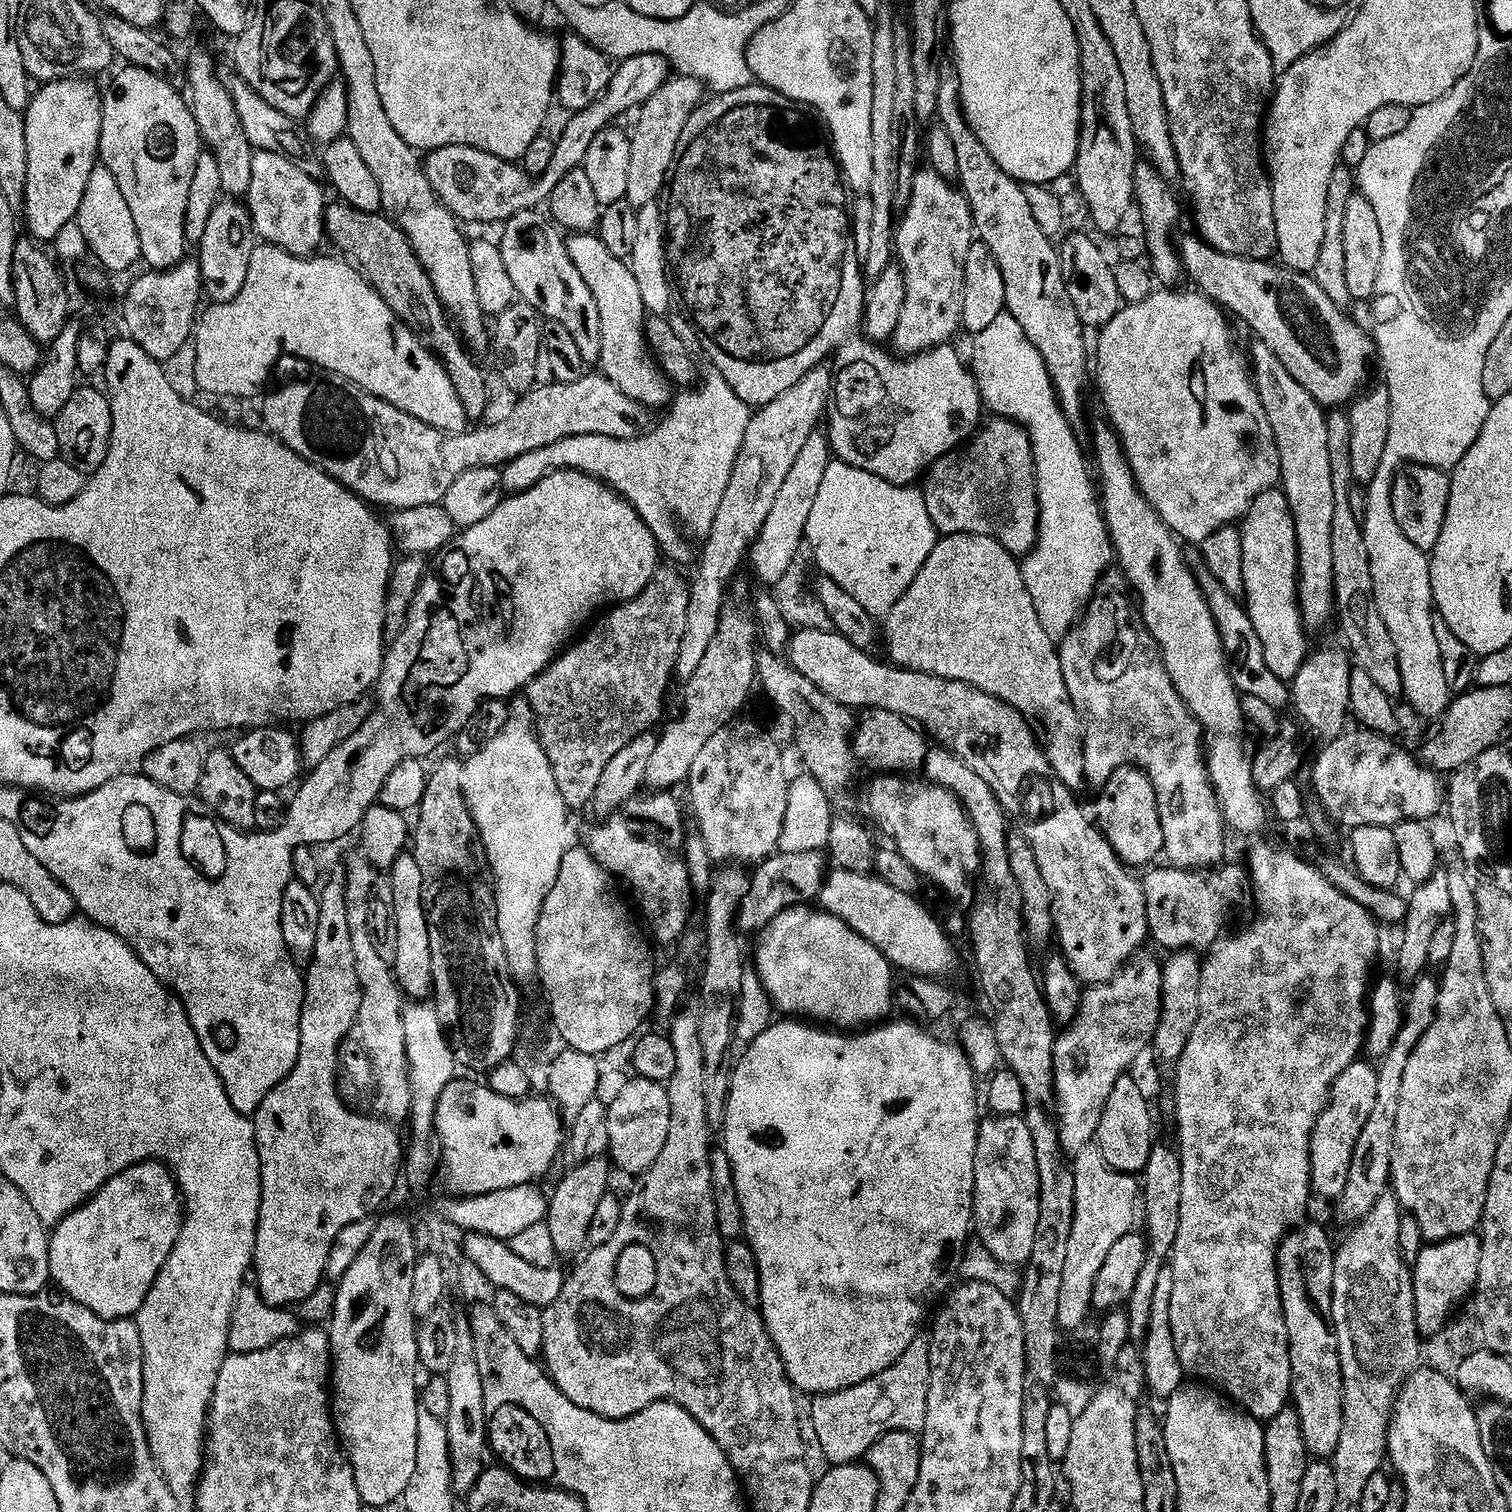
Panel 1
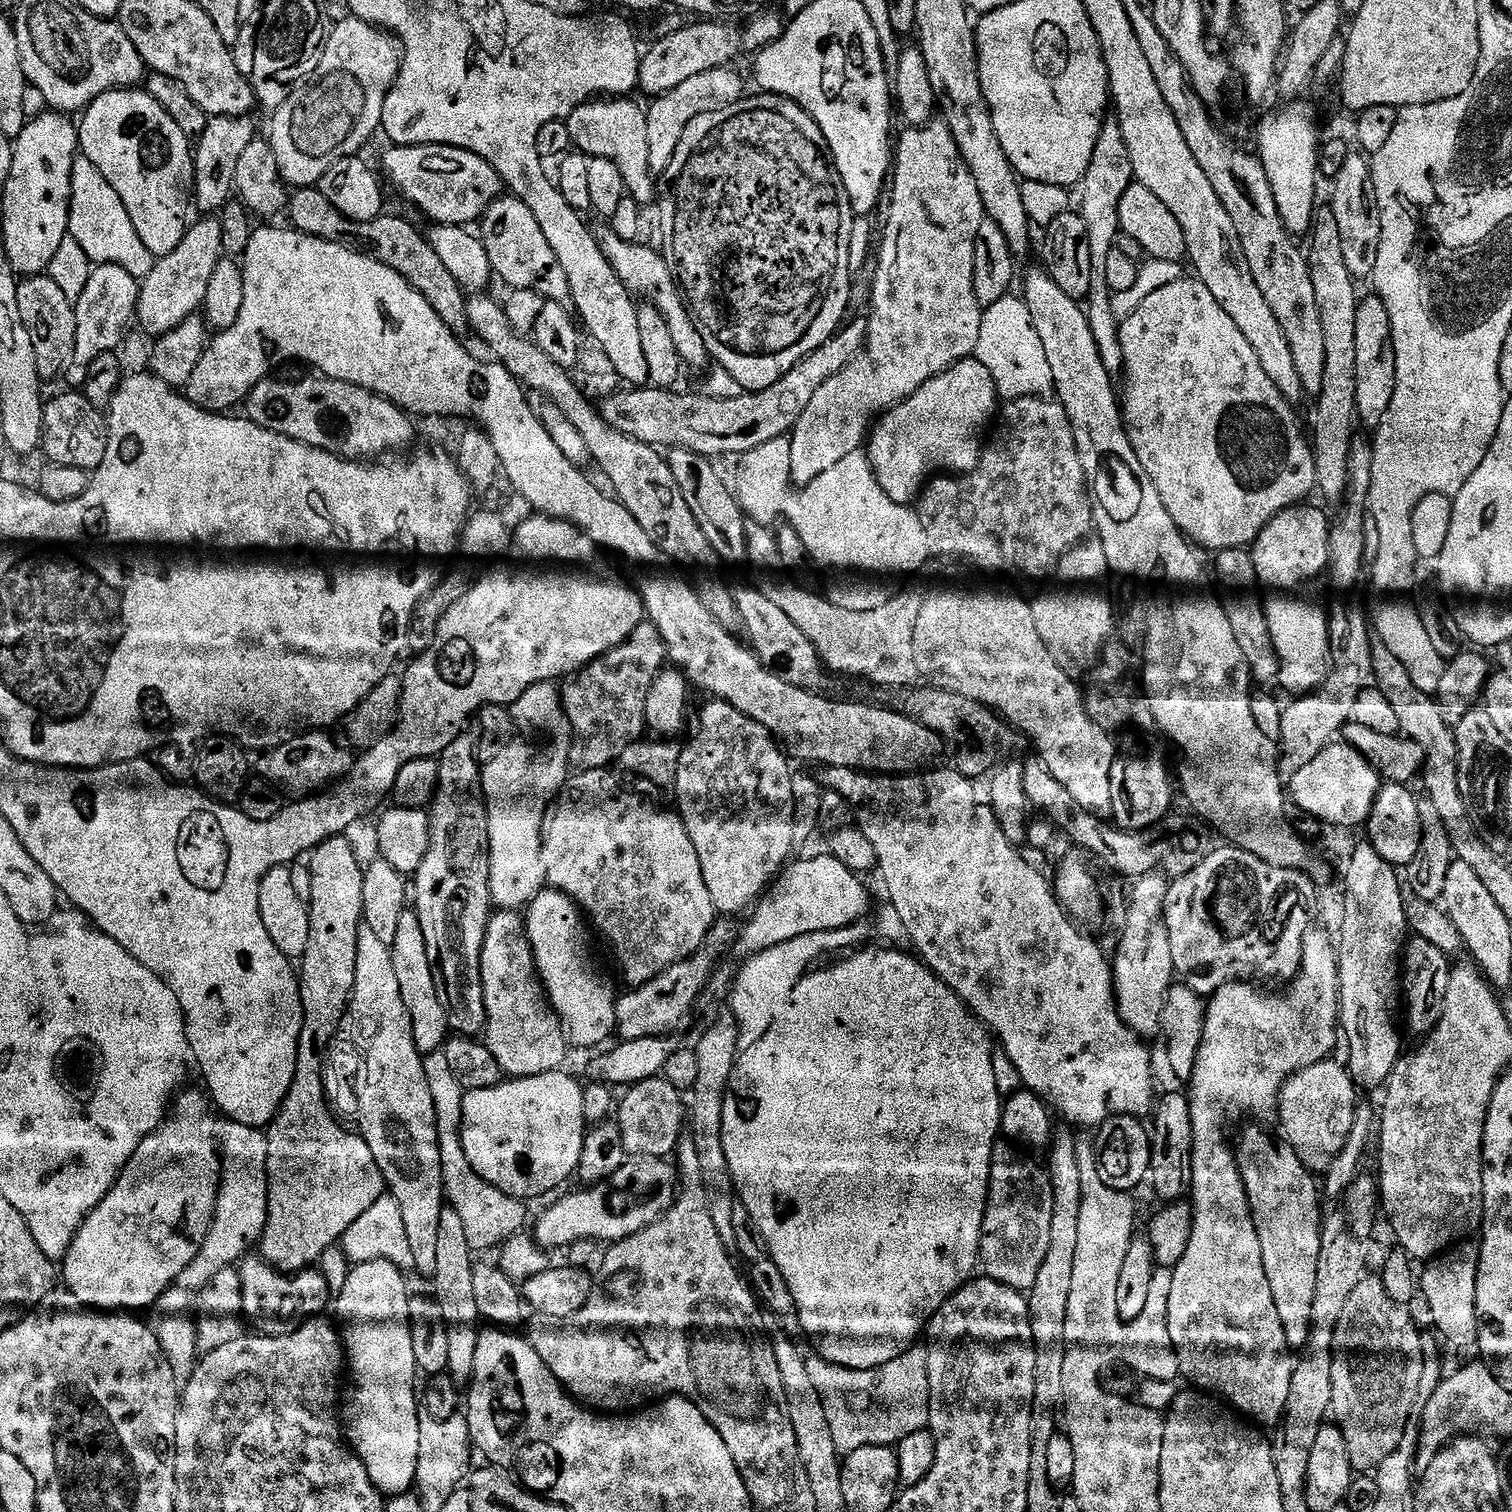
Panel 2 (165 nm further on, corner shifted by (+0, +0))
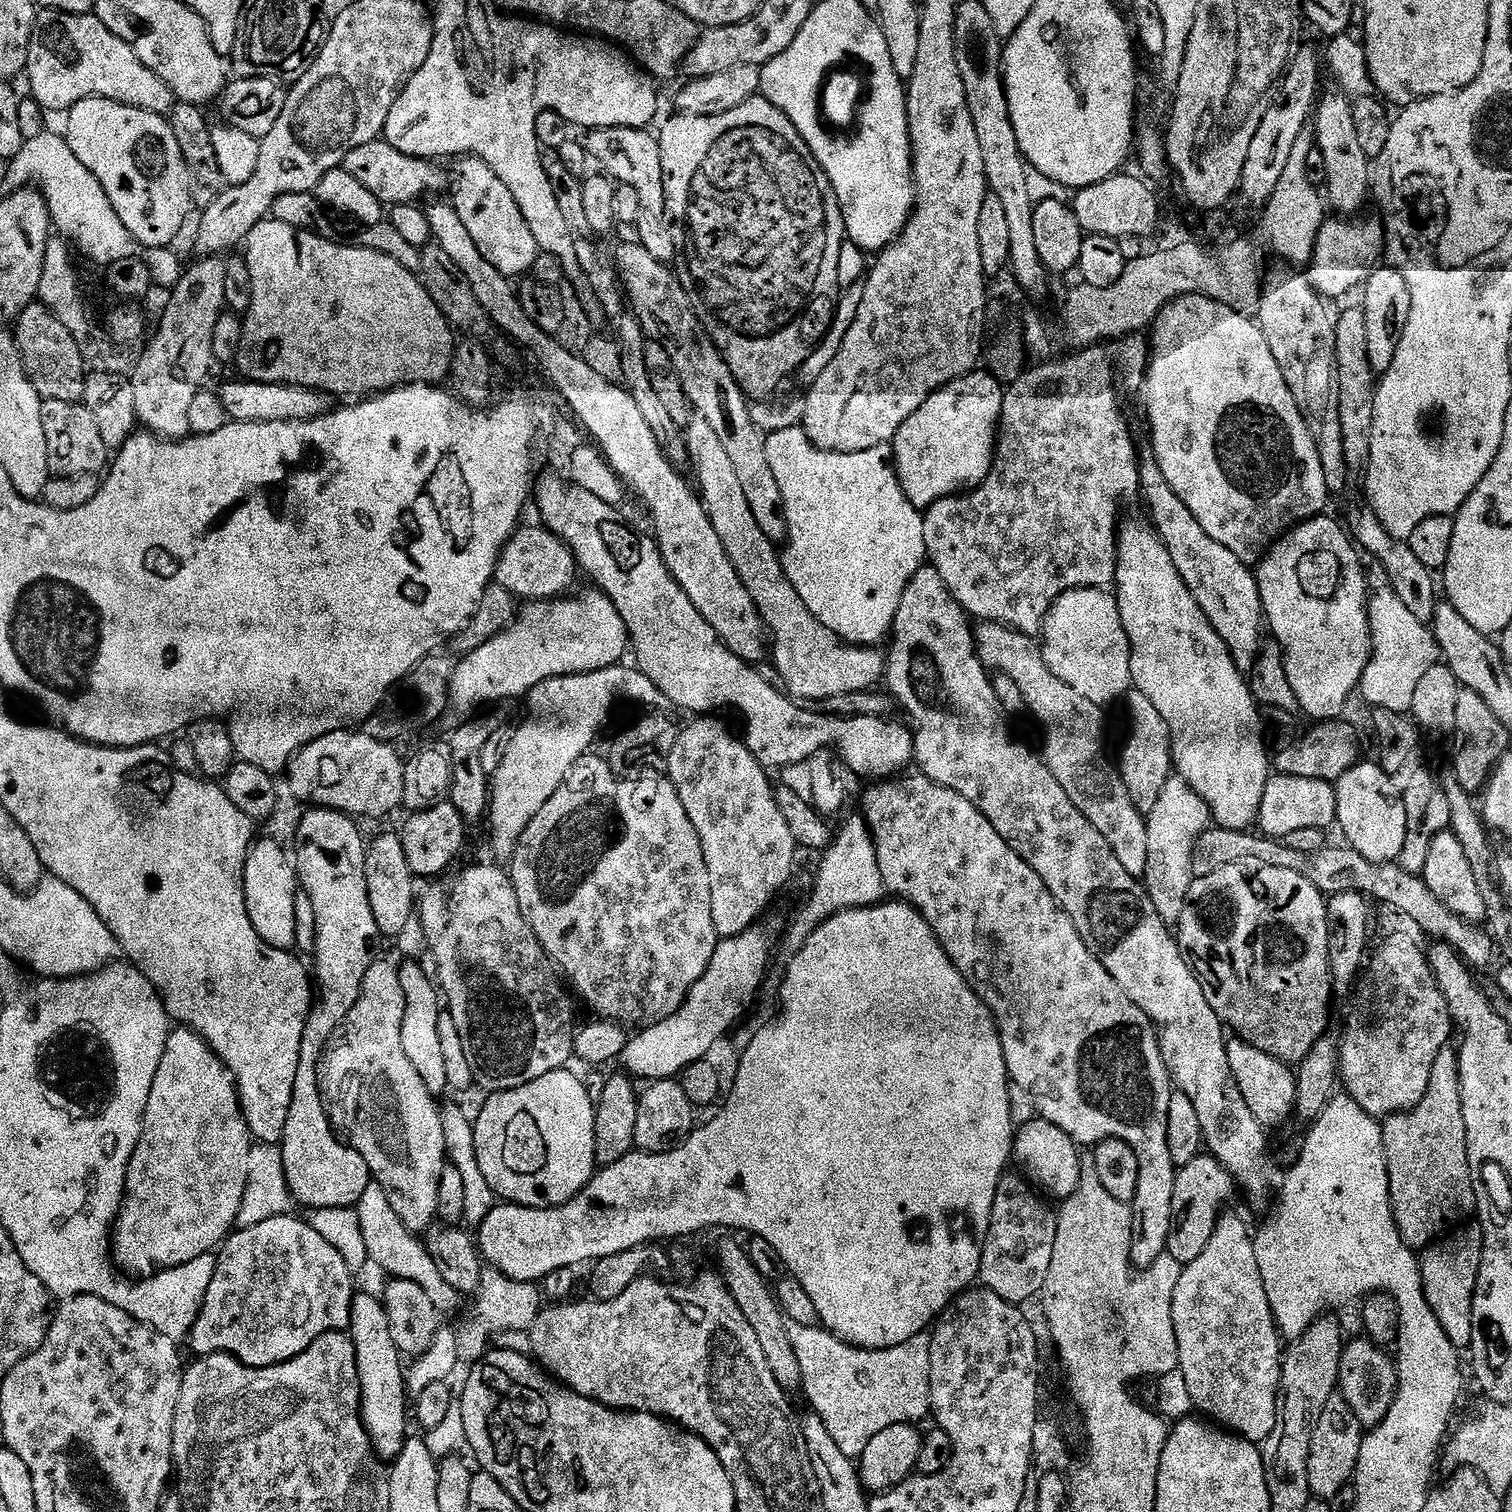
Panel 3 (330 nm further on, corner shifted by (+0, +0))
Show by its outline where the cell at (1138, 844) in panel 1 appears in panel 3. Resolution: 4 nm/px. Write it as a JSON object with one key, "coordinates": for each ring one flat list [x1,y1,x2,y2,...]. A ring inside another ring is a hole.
{"coordinates":[[1136,694,1133,697,1128,704,1128,737,1124,740,1124,749,1120,756,1118,752,1118,767,1126,790,1130,790,1134,806,1138,811,1147,814,1154,810,1154,806,1158,806,1158,797,1174,772,1172,733,1145,696]]}

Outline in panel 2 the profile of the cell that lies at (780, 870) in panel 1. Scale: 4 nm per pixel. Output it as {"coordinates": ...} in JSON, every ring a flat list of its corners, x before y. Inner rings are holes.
{"coordinates":[[723,917,717,919,712,929,706,934,706,938,702,942,702,946,698,946,698,950,694,950,694,954,687,956,685,960,679,960,674,966,670,966,666,970,662,970,662,974,658,974,650,982,633,987,628,993,621,995,616,1001,616,1028,615,1035,620,1040,637,1040,638,1038,661,1038,667,1037,667,1032,672,1032,684,1019,688,1016,688,1011,696,1004,696,999,704,992,704,987,712,980,712,975,716,972,716,967,720,964,720,959,727,954,735,945,739,931,739,923,735,923,735,919,731,917]]}

